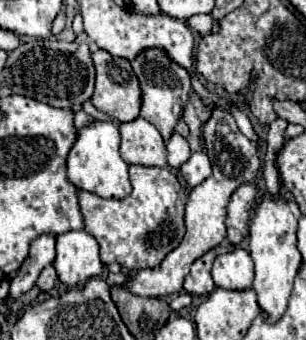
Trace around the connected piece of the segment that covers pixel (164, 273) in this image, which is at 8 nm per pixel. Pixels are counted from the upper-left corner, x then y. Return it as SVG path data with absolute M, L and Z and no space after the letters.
M221 106L211 108L209 120L201 128L201 138L205 142L205 152L211 160L213 174L189 192L189 200L187 200L187 206L185 206L185 228L187 228L187 232L183 236L181 244L175 250L171 250L159 266L155 266L153 270L151 268L139 270L125 284L125 290L131 290L133 294L153 294L157 298L157 294L169 296L169 294L183 290L183 280L185 280L191 264L199 256L209 252L211 248L225 242L225 236L227 236L225 234L227 200L231 198L231 194L235 192L237 186L241 186L243 182L253 182L259 168L261 168L261 162L259 162L259 156L257 156L257 146L241 134L241 130L235 124L233 114L227 112L225 108L221 108Z

